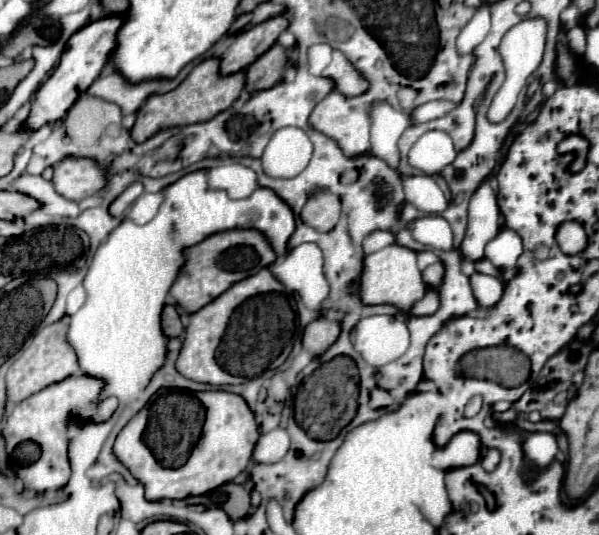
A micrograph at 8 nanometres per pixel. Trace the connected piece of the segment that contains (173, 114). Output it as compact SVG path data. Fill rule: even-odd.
M218 57L204 59L190 71L190 75L174 91L168 91L162 95L150 95L146 99L146 103L138 109L138 117L132 127L132 137L134 137L134 141L142 143L150 135L154 135L154 131L160 131L162 127L174 127L174 125L184 127L190 123L206 121L206 119L214 117L216 113L228 109L238 99L244 85L246 85L246 71L238 71L238 73L224 77L224 75L220 75Z

